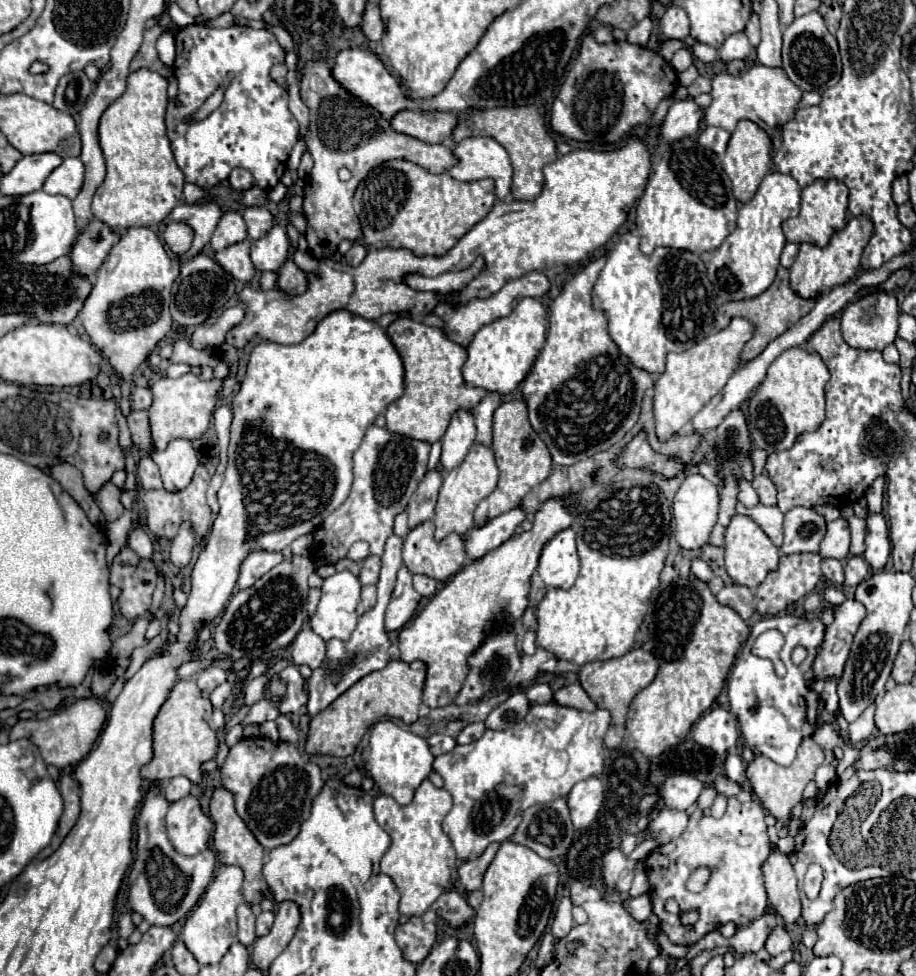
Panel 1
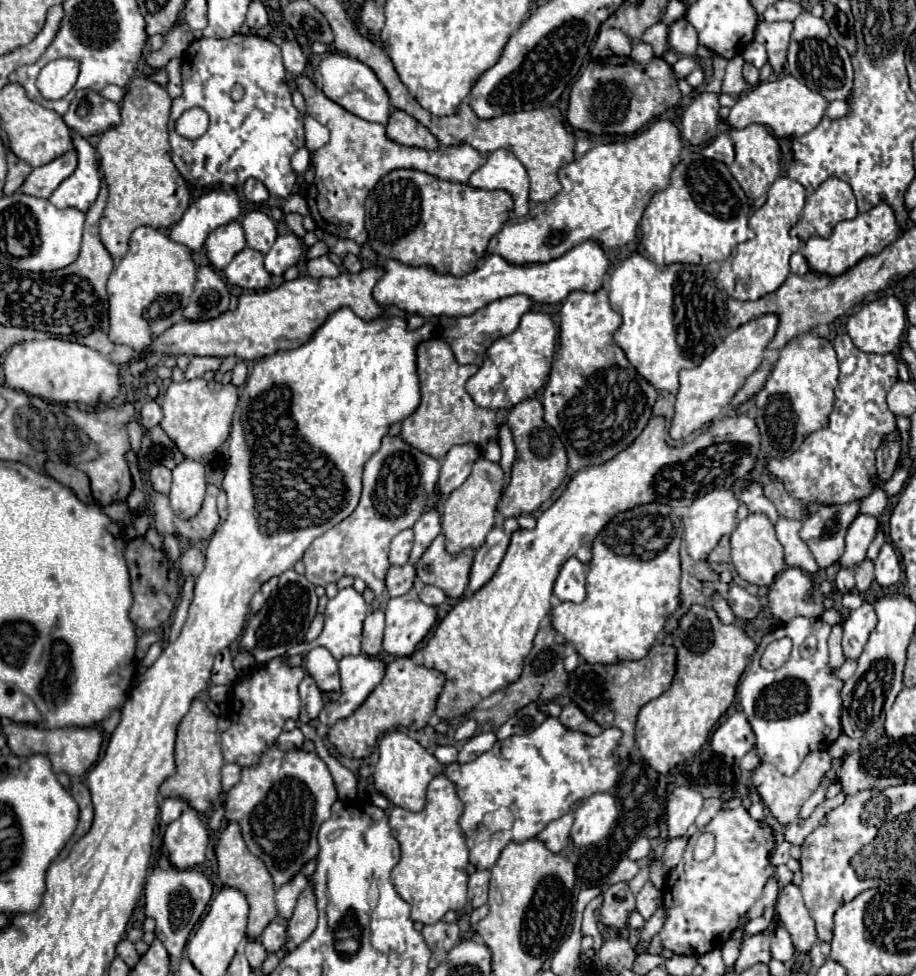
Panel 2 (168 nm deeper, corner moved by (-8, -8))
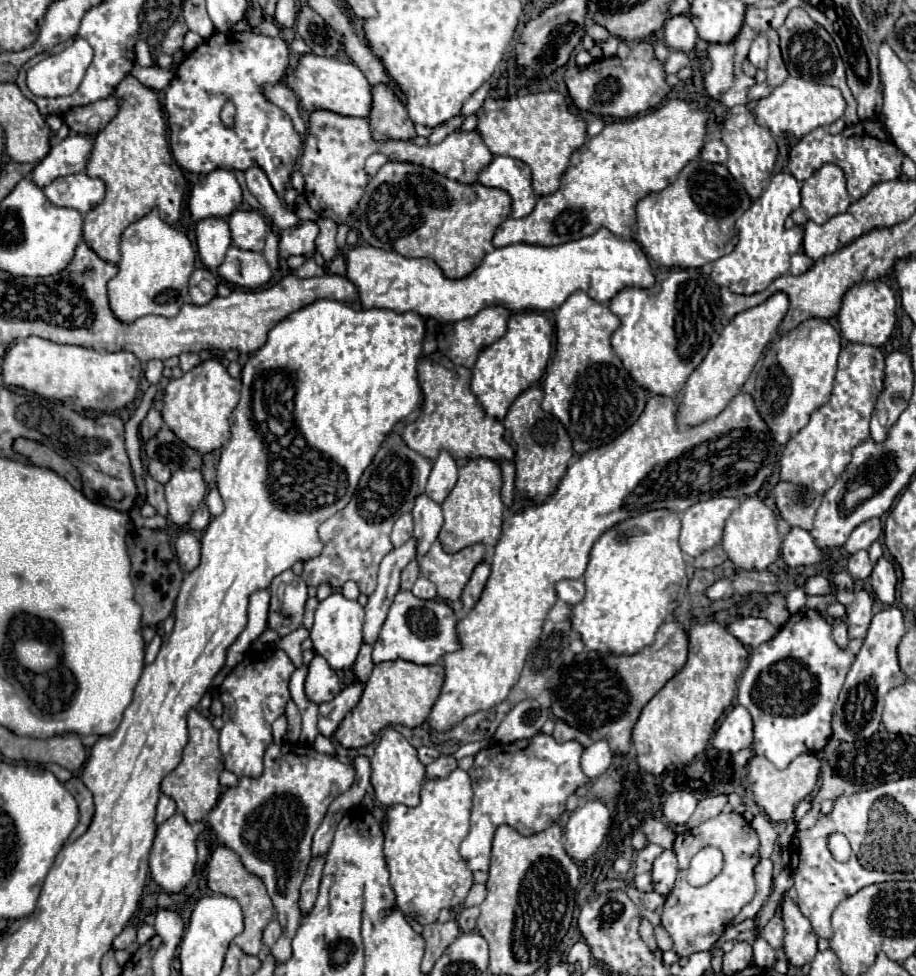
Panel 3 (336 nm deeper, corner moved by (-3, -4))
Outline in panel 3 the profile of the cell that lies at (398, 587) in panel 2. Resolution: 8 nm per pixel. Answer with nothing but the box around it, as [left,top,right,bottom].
[400,560,418,590]

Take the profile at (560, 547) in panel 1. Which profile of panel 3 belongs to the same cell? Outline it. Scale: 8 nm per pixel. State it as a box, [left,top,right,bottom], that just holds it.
[556,580,584,604]

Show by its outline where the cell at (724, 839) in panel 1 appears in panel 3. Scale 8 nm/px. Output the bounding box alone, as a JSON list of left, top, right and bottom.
[662,812,758,956]

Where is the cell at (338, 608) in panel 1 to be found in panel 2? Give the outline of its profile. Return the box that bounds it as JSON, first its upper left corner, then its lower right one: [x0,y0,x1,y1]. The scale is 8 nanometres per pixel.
[305,588,371,660]

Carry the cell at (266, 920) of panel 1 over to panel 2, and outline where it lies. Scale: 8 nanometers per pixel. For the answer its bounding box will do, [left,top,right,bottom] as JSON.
[261,922,285,954]

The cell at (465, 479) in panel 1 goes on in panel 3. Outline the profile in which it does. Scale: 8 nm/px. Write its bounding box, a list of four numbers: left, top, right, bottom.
[440,458,504,552]

